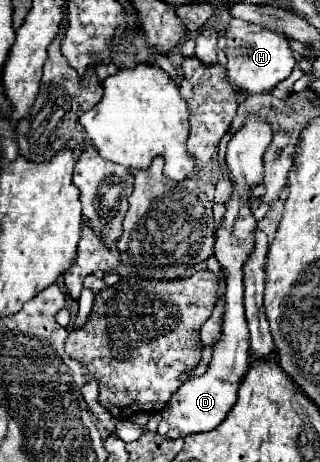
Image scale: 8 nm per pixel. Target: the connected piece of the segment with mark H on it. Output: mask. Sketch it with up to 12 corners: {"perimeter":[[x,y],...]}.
{"perimeter":[[233,18],[227,78],[245,96],[293,72],[285,34]]}

